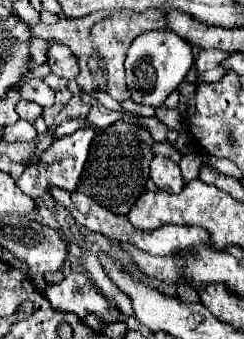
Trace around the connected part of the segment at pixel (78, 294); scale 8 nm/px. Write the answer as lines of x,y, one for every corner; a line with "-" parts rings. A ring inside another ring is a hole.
69,273
65,275
63,281
59,283
47,283
45,285
45,297
57,311
73,311
83,319
87,313
101,315
107,321
117,321
119,311
113,301
105,299
99,291
97,285
85,275
85,273

